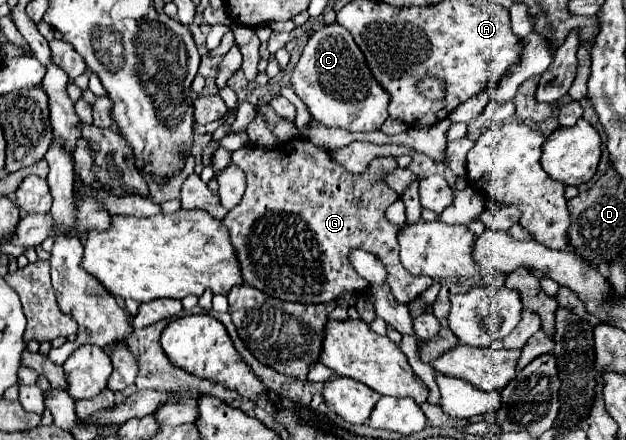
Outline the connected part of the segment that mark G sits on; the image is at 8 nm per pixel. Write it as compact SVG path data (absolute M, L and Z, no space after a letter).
M296 137L274 149L260 149L254 145L242 147L232 153L230 163L246 173L248 187L240 205L226 213L224 225L228 227L230 241L240 261L244 283L250 287L260 289L270 297L298 303L330 303L346 289L362 293L366 289L366 281L348 261L348 253L354 247L368 249L386 263L388 283L400 303L414 301L434 283L432 277L414 277L398 261L400 227L390 223L384 215L386 209L400 199L400 195L386 185L386 177L398 169L394 157L376 157L364 173L356 175L334 161L326 147L314 145L304 137Z

